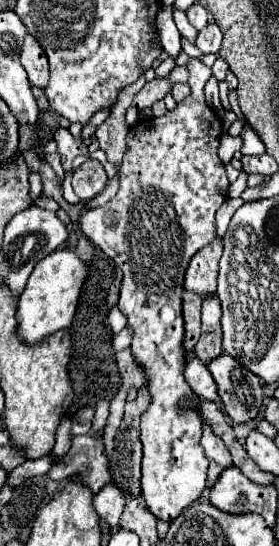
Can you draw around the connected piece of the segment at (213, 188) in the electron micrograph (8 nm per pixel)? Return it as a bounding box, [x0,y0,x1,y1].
[79,59,227,521]

